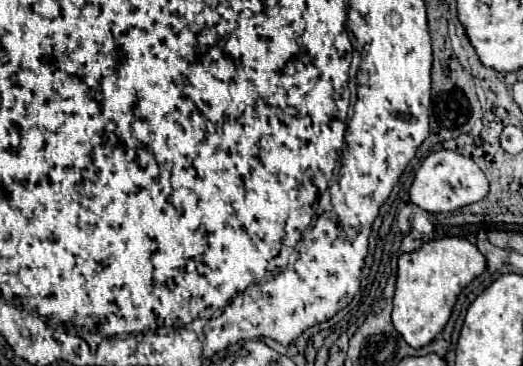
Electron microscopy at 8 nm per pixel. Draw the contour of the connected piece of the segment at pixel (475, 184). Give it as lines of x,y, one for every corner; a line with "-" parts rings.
437,151
429,155
415,173
413,185
409,189
409,197
415,205
419,205
429,213
447,213
463,205
481,201
487,195
487,191
489,191
489,181
481,173
481,169
475,167
473,161
453,151

